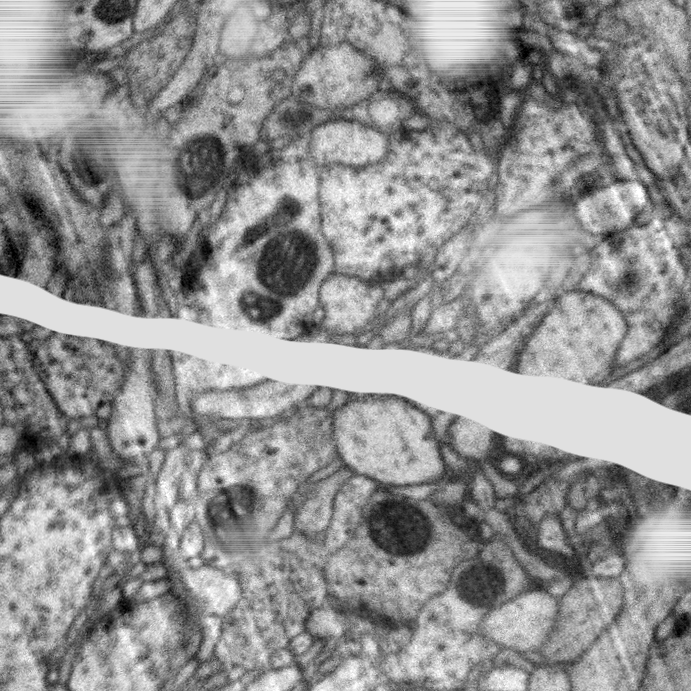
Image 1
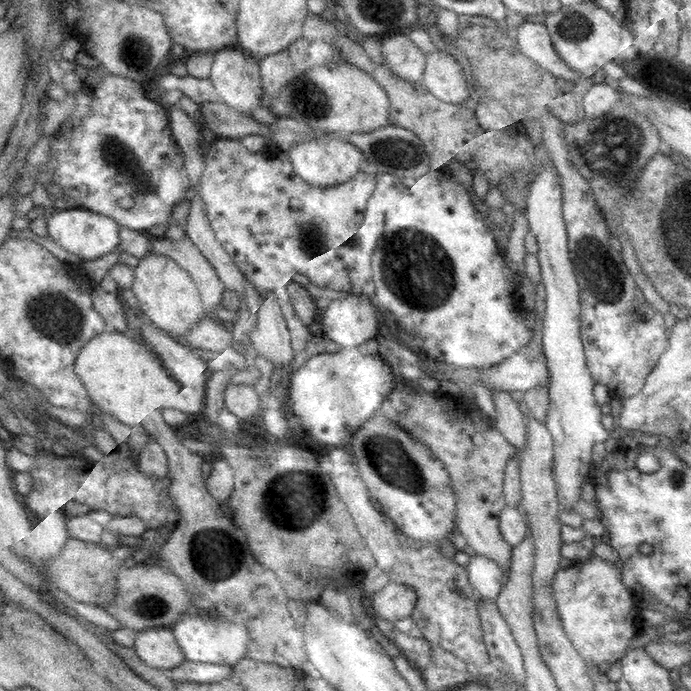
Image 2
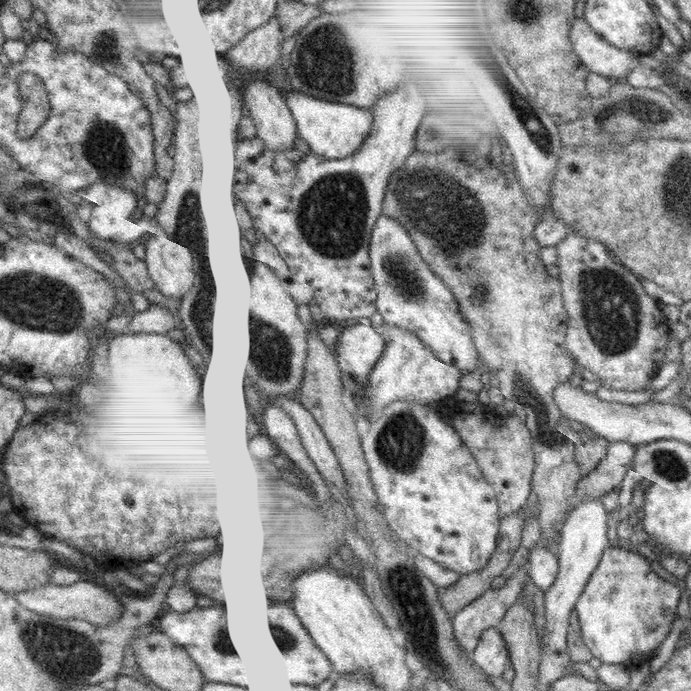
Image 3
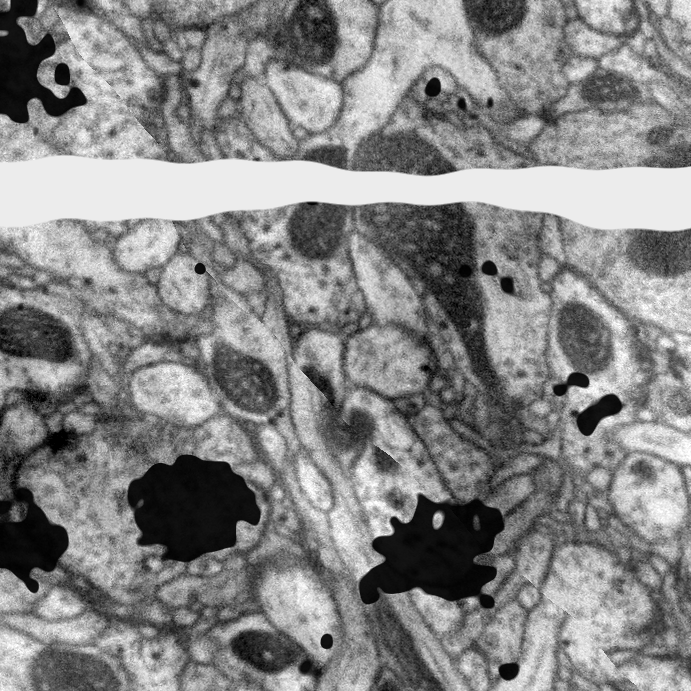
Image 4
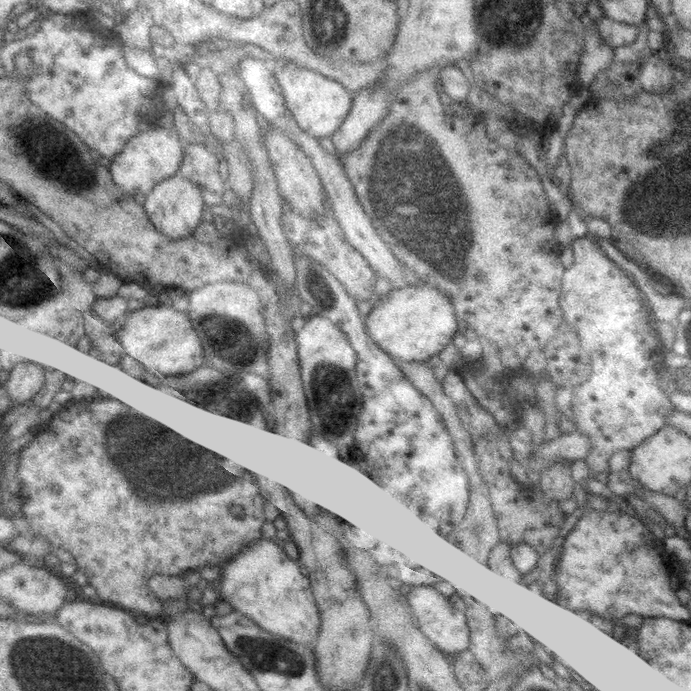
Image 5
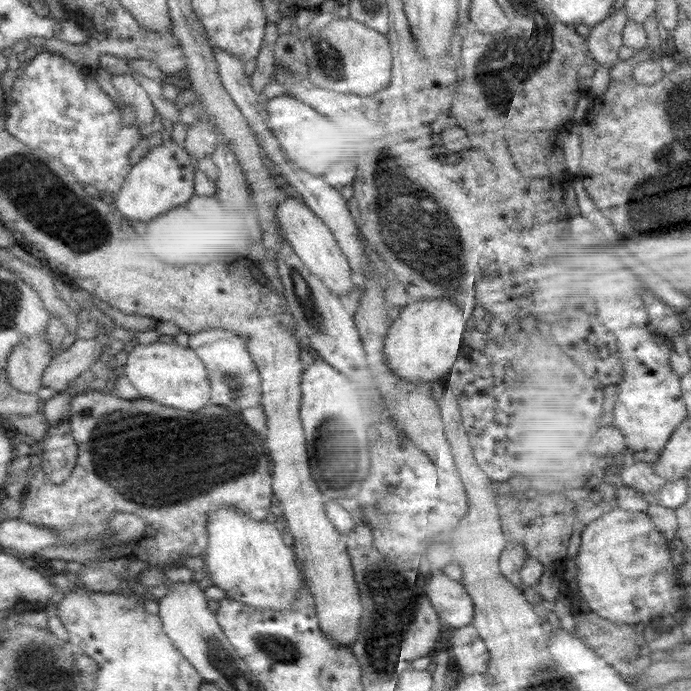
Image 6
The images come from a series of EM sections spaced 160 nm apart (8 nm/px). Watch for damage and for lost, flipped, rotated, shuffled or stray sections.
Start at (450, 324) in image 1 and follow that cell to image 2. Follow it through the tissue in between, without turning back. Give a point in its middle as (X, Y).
(215, 337)

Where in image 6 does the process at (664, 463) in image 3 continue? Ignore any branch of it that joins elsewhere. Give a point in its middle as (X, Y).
(690, 441)

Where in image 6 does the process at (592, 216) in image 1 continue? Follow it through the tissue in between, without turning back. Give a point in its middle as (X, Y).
(163, 181)

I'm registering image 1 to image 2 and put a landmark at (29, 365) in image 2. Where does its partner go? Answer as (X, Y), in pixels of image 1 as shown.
(657, 319)

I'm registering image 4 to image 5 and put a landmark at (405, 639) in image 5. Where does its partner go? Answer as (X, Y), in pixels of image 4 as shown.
(412, 641)

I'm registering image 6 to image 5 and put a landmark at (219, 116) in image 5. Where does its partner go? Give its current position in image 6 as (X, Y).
(217, 155)

